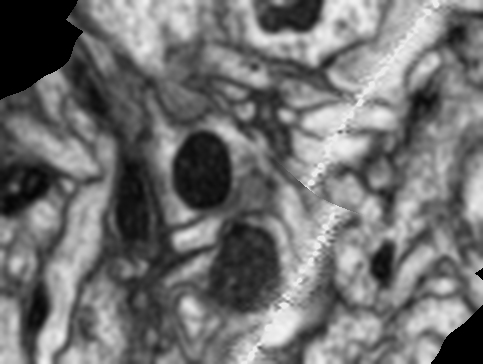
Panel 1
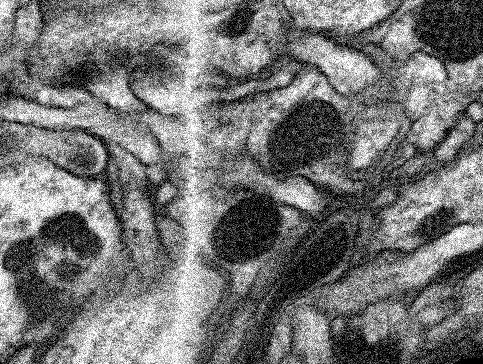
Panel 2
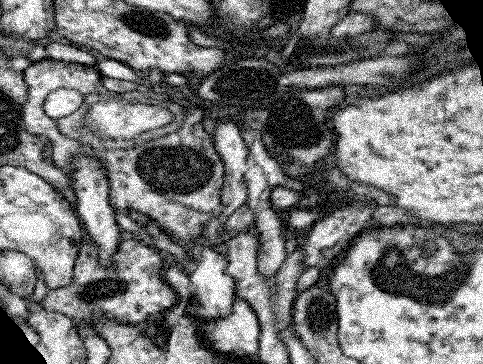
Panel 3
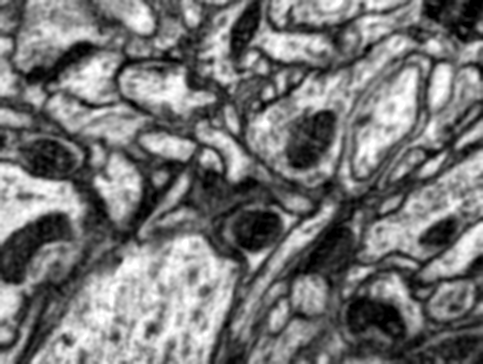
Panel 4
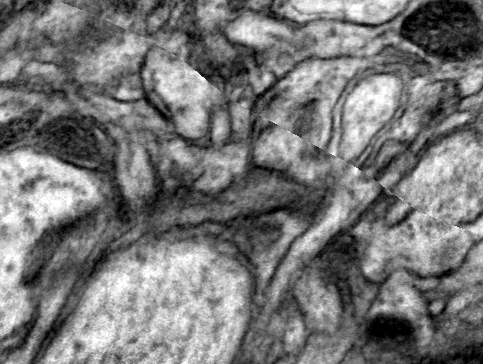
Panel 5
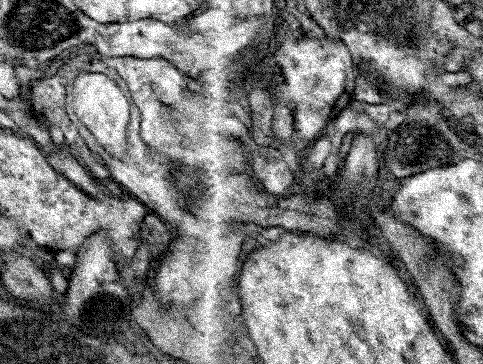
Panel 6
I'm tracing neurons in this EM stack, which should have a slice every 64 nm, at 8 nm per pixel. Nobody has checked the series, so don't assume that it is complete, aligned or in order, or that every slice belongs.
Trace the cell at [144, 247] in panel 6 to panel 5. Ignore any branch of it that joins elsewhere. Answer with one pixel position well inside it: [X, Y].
[362, 290]

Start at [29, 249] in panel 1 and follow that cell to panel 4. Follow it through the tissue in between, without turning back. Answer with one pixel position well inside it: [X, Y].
[454, 298]

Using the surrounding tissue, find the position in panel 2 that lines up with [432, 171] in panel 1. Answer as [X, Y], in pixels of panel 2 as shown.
[129, 28]

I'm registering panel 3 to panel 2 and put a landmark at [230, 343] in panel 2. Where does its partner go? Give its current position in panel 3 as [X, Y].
[387, 69]

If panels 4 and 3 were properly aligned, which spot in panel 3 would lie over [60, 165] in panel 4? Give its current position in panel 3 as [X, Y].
[320, 308]

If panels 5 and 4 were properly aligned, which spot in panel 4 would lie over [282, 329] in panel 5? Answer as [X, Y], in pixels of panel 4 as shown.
[268, 305]

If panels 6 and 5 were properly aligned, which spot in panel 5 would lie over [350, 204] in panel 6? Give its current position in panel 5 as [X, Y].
[139, 197]

